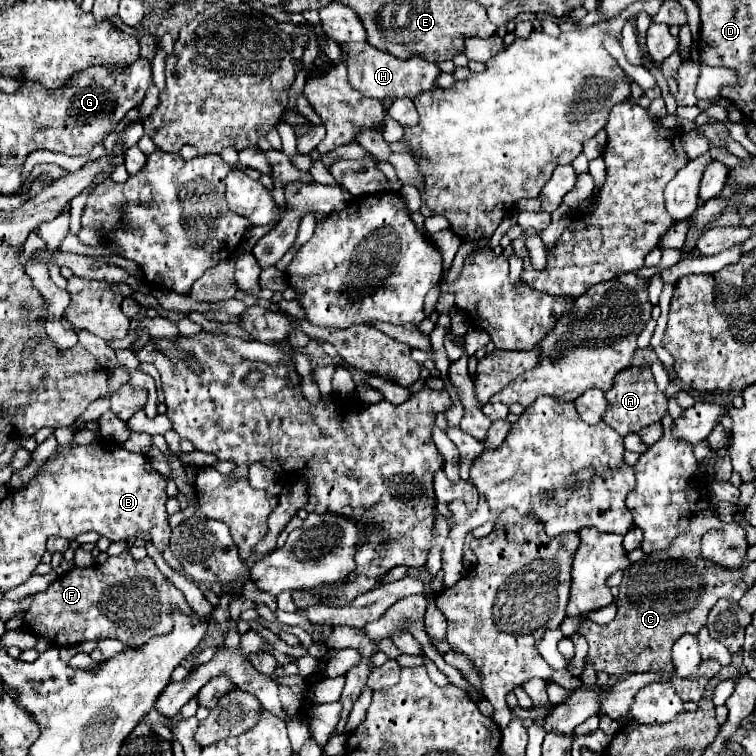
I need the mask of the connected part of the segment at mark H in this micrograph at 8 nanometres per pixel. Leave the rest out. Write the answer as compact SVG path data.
M345 44L345 52L349 54L349 78L351 86L359 90L363 96L371 96L377 100L397 100L397 98L415 98L417 94L437 88L437 78L441 70L435 62L427 62L421 56L411 56L407 60L395 58L389 52L381 52L371 44Z

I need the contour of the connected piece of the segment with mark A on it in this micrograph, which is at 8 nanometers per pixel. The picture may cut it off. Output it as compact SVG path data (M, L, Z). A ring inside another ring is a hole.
M631 366L619 372L619 376L615 376L613 388L607 390L607 400L609 400L609 408L603 420L621 436L657 422L667 412L667 398L657 390L649 366Z

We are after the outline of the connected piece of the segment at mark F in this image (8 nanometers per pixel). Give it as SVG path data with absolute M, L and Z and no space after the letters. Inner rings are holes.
M129 552L119 556L109 556L103 564L91 564L85 568L73 568L67 574L61 574L47 590L33 594L29 610L23 614L23 626L33 634L47 638L57 646L75 646L85 640L103 640L117 638L125 646L137 646L139 640L149 640L155 634L165 634L171 630L171 608L177 606L181 612L191 612L181 590L177 590L155 566L155 562L147 556L145 560L133 560Z

